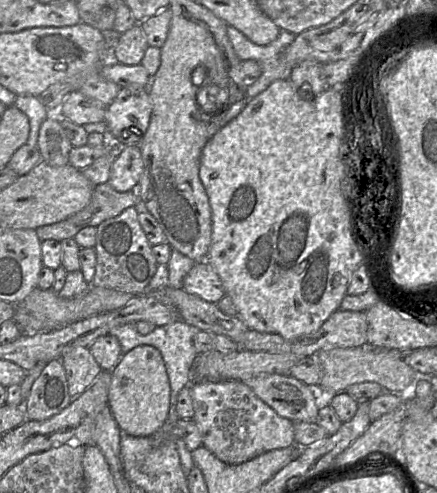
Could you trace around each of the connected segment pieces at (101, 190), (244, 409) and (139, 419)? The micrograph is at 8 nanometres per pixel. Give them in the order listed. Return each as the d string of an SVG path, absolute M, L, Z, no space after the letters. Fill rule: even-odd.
M108 182L96 185L88 205L68 219L37 228L41 242L46 240L63 241L74 238L86 227L97 228L105 220L118 216L125 209L140 206L136 190L118 192Z
M193 381L188 387L194 407L192 419L201 433L202 445L222 462L241 464L265 452L291 447L295 443L293 422L278 415L242 381Z
M138 346L122 356L110 372L108 406L121 432L148 437L167 424L170 384L161 353L153 346Z

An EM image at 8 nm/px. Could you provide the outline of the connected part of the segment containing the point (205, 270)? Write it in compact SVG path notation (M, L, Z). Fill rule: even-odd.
M205 260L196 262L185 275L182 290L215 304L226 295L218 274L212 265Z

